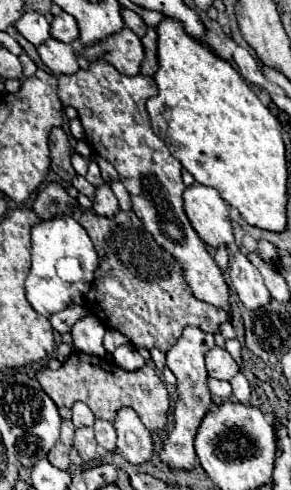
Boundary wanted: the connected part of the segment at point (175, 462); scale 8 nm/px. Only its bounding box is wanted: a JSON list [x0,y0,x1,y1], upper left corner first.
[158,327,214,471]

